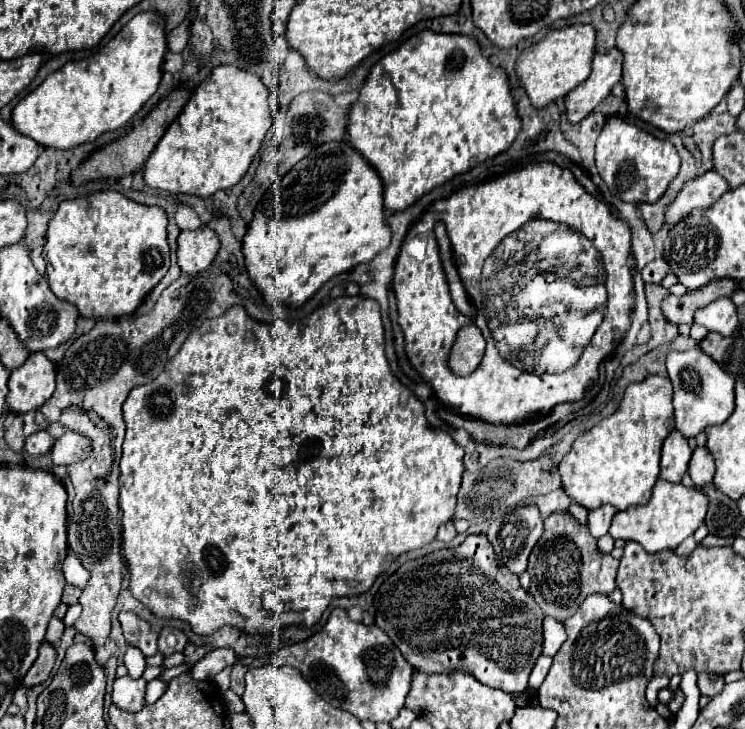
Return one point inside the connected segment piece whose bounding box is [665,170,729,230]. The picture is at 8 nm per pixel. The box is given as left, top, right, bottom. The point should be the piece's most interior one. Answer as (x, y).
(701, 192)

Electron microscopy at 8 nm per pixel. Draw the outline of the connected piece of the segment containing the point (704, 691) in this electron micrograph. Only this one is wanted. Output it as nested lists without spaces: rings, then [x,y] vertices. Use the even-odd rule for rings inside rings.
[[[703,672],[703,674],[699,674],[697,686],[699,686],[701,696],[709,696],[709,698],[713,698],[713,696],[721,694],[721,690],[723,690],[723,686],[725,686],[725,684],[723,684],[723,678],[721,678],[719,674]]]

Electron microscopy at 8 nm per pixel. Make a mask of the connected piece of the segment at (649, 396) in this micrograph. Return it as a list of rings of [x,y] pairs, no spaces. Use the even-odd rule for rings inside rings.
[[[647,376],[643,382],[629,384],[617,412],[581,434],[569,454],[559,464],[563,490],[587,510],[611,504],[617,510],[647,502],[659,478],[661,444],[675,428],[671,406],[671,382],[661,376]]]

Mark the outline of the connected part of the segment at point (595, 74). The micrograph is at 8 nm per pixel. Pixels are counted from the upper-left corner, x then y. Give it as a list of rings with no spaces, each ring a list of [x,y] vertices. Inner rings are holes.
[[[613,48],[605,54],[597,52],[593,58],[591,76],[565,96],[569,122],[579,122],[593,112],[595,106],[613,90],[613,86],[621,82],[621,72],[623,54],[619,48]]]

